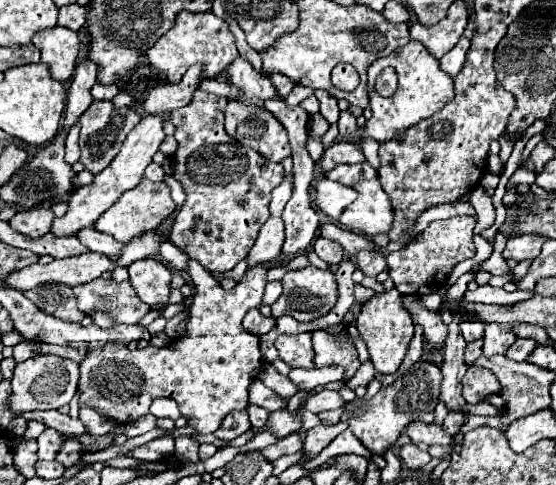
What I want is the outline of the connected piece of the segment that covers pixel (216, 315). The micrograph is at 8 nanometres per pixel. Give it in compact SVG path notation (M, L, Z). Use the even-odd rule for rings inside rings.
M189 260L189 276L195 294L189 308L187 334L175 338L165 348L147 346L129 350L127 346L111 344L91 350L81 362L81 404L95 408L119 424L127 424L145 416L155 398L173 398L181 415L191 418L189 426L199 434L215 432L229 412L247 408L247 388L259 376L263 364L259 336L247 332L241 320L249 308L261 304L267 266L249 268L243 282L233 290L223 290L195 260Z

